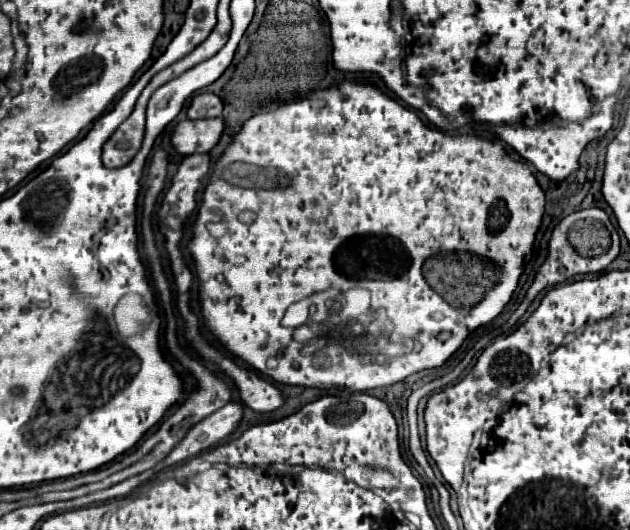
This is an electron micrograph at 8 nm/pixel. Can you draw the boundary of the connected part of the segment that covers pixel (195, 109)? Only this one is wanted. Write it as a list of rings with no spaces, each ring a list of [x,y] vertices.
[[[200,93],[192,99],[188,117],[190,119],[204,119],[204,117],[218,117],[222,113],[224,103],[214,93]]]

